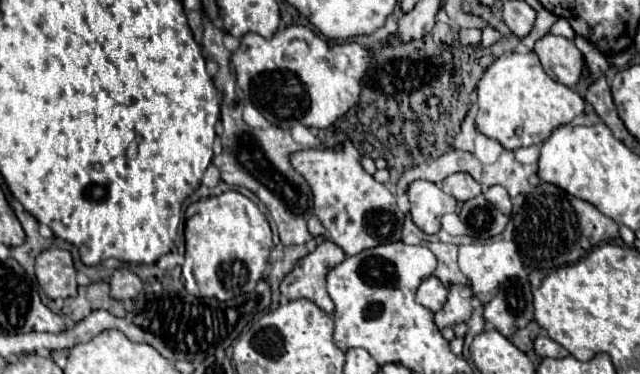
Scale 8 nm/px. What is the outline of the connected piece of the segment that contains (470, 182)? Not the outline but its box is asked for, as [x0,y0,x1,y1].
[442,174,482,202]

